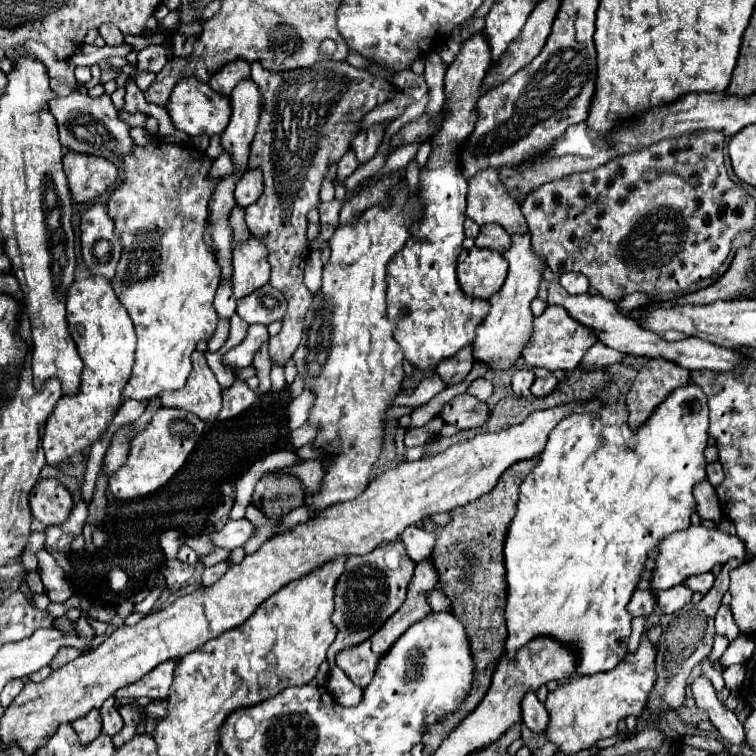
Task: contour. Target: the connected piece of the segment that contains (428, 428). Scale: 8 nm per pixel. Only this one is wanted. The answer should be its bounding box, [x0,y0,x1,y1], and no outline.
[404,417,444,447]

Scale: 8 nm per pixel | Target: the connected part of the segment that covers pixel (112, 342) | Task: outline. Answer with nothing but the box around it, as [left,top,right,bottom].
[42,277,136,467]

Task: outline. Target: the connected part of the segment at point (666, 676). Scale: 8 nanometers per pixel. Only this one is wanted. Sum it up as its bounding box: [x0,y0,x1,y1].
[648,561,738,713]

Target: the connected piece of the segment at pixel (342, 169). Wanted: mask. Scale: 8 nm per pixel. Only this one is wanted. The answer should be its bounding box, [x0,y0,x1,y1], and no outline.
[336,151,358,183]

